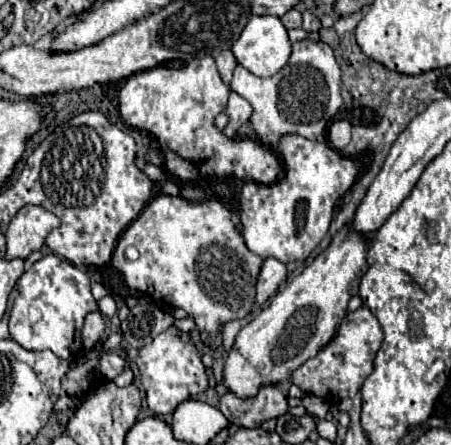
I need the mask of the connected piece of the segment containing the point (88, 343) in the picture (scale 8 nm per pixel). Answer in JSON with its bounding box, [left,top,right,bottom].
[83,312,105,350]

